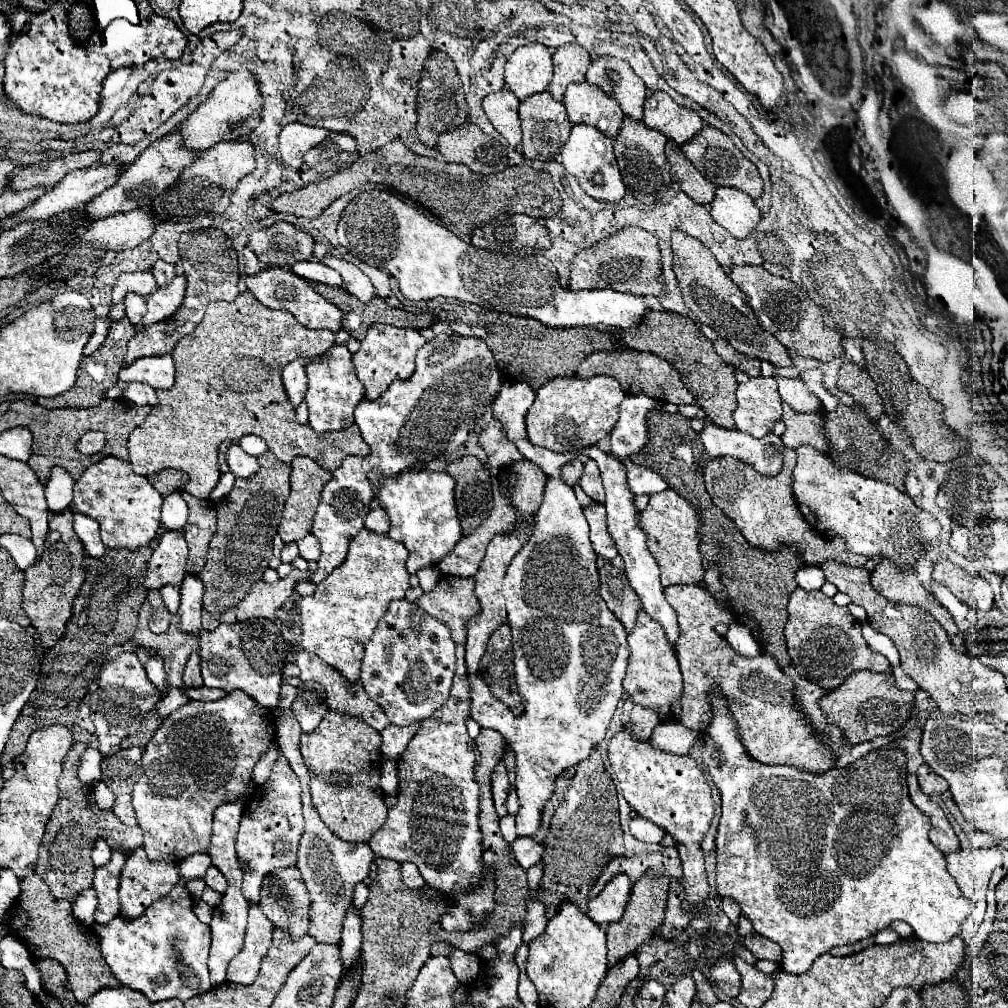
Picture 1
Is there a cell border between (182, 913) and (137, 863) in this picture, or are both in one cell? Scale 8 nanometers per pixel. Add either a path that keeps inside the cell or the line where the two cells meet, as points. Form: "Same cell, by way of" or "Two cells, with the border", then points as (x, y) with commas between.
Two cells, with the border (119, 915), (135, 920), (148, 909), (152, 902), (167, 896), (179, 882), (177, 863)

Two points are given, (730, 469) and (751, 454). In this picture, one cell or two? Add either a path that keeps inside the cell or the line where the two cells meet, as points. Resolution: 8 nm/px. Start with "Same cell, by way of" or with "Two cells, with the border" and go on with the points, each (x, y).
Two cells, with the border (713, 459), (729, 456), (749, 464), (756, 472), (764, 476), (772, 477), (779, 475), (782, 469), (785, 447)

